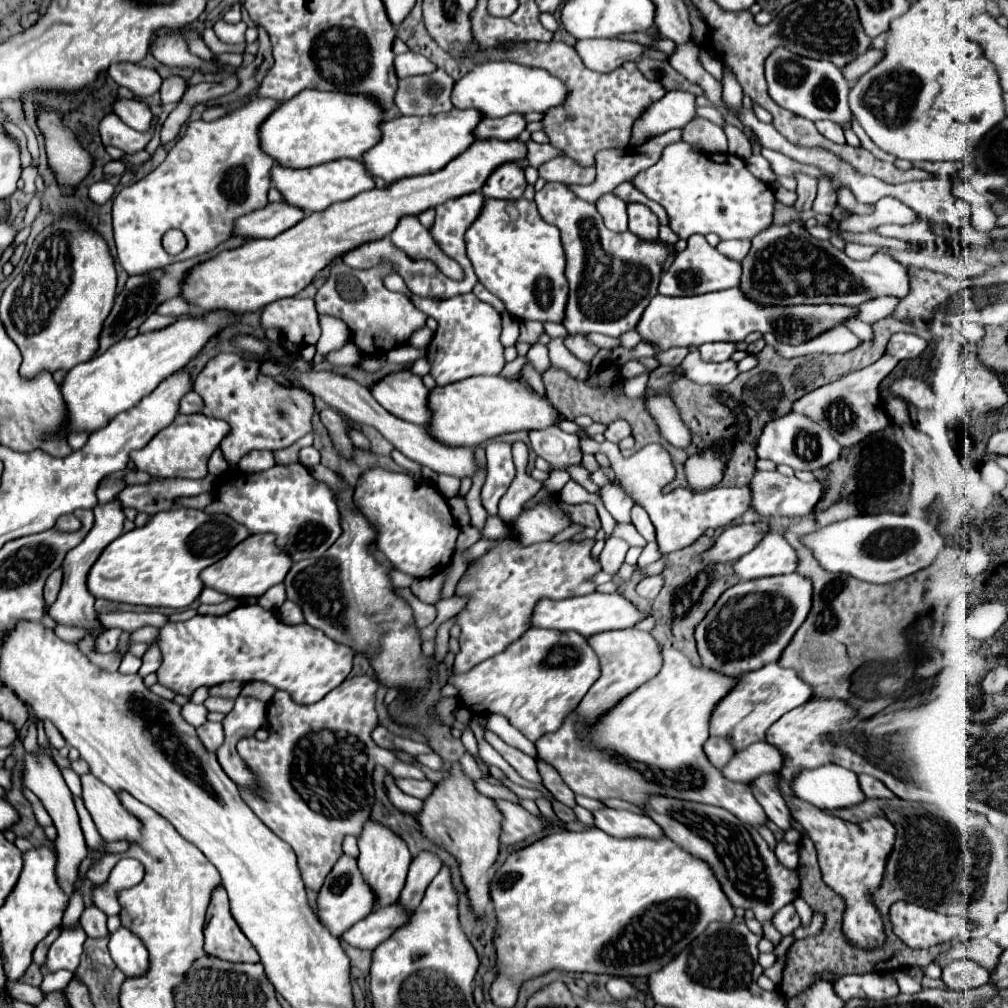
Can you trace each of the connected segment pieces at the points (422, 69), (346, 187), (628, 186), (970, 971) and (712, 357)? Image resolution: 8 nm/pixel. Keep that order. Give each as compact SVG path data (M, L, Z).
M406 52L406 54L396 56L394 66L396 66L398 78L408 78L408 76L418 76L418 74L432 74L436 70L434 62L430 62L426 56L420 56L416 52Z
M344 158L332 164L320 164L320 168L308 168L308 172L292 172L290 168L272 168L272 182L280 190L286 204L296 206L304 212L322 212L334 202L344 202L360 192L376 188L374 178L366 172L360 160Z
M632 182L620 184L620 186L614 190L614 194L620 196L624 202L648 202L648 204L650 204L650 200L646 200L646 198L640 194L640 190L638 190Z
M954 960L942 968L942 980L950 990L972 990L988 982L988 972L974 960Z
M710 342L698 348L704 362L726 362L736 352L736 342Z

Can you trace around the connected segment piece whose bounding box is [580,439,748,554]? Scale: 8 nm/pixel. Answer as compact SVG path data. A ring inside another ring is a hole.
M581 439L580 444L583 454L604 453L610 458L612 470L616 472L616 484L620 484L624 492L628 492L630 498L640 502L644 510L650 514L650 520L656 528L656 542L662 554L690 546L708 528L724 528L734 518L742 516L748 510L748 486L742 488L714 486L706 492L676 488L670 494L662 494L663 487L674 479L675 468L669 452L660 444L648 444L646 448L632 455L632 458L622 458L618 444L612 442L598 444L593 439Z

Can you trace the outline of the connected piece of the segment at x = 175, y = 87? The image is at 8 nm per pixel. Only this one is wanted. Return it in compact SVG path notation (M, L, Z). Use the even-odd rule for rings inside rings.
M170 78L164 80L162 88L160 88L160 100L162 104L170 104L170 102L178 102L186 92L186 82L180 78Z

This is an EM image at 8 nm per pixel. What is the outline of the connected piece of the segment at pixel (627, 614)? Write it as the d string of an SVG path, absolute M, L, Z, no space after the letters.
M592 592L586 596L576 596L576 598L566 598L566 600L538 600L532 616L530 616L530 626L532 628L552 628L560 632L574 630L582 636L592 636L596 632L604 630L620 630L620 628L630 628L636 624L644 614L640 614L628 600L624 600L620 594L600 594Z

